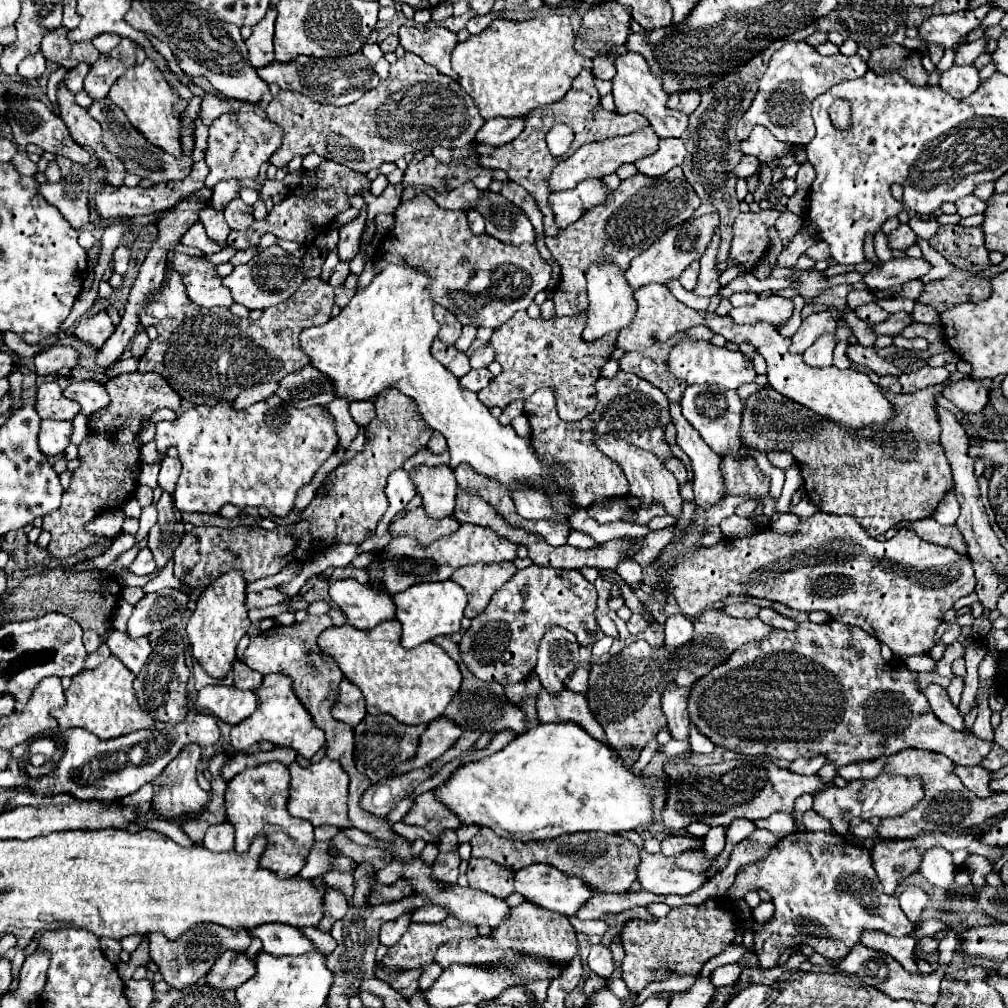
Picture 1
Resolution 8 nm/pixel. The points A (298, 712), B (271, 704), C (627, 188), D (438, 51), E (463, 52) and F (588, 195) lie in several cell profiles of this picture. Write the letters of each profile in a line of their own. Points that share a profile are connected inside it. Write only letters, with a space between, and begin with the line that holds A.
A B
C
D
E
F

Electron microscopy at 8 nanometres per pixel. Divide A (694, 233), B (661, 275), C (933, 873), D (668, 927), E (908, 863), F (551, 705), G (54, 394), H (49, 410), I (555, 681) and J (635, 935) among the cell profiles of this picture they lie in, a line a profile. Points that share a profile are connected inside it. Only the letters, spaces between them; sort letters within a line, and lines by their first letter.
A B
C
D J
E
F
G H
I

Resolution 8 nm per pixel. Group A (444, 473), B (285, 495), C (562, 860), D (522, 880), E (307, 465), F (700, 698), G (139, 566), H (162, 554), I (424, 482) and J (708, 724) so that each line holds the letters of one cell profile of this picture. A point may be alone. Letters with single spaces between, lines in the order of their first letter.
A I
B E
C
D
F J
G
H

